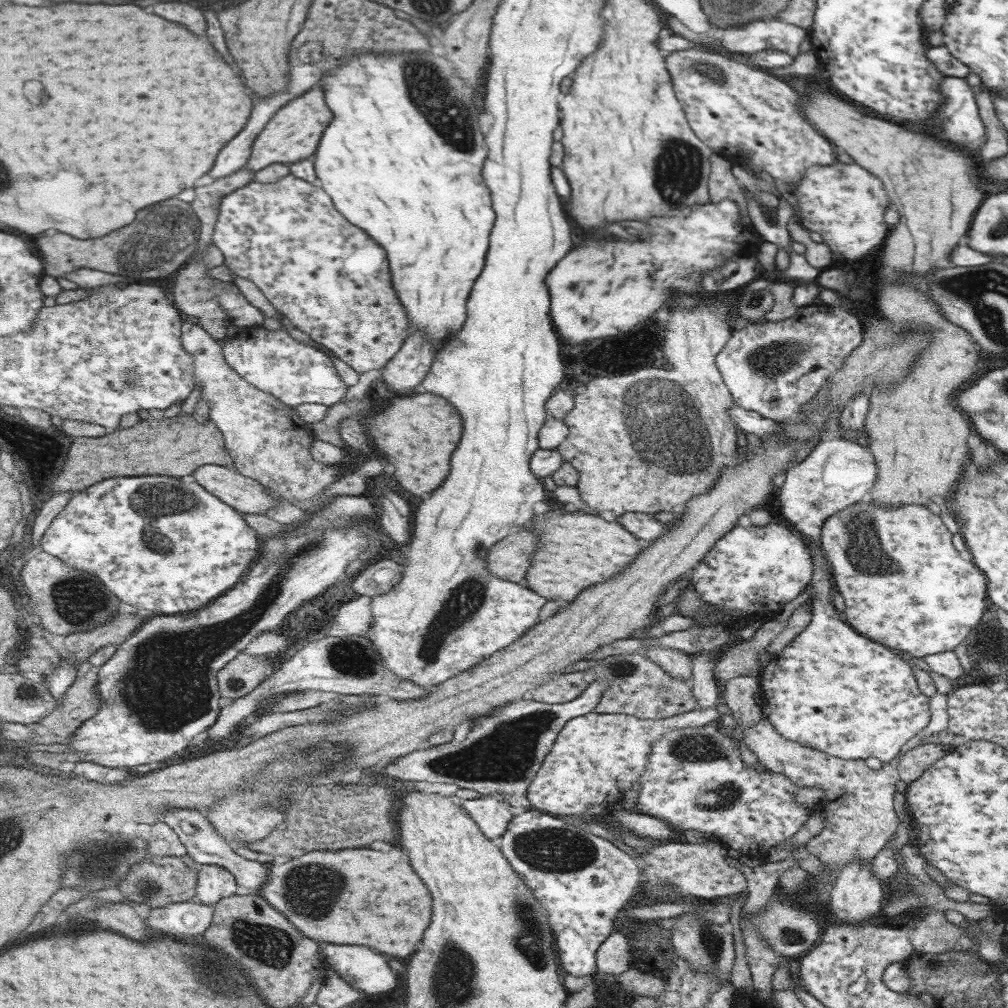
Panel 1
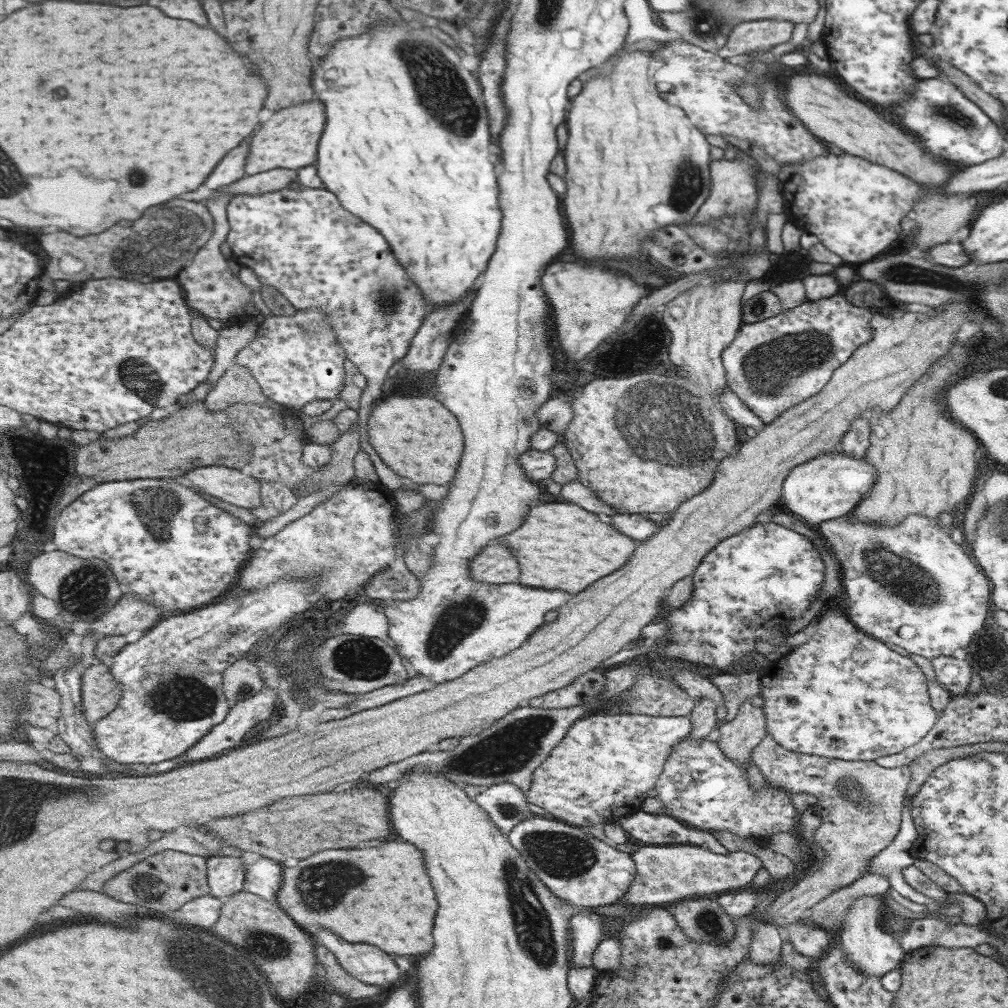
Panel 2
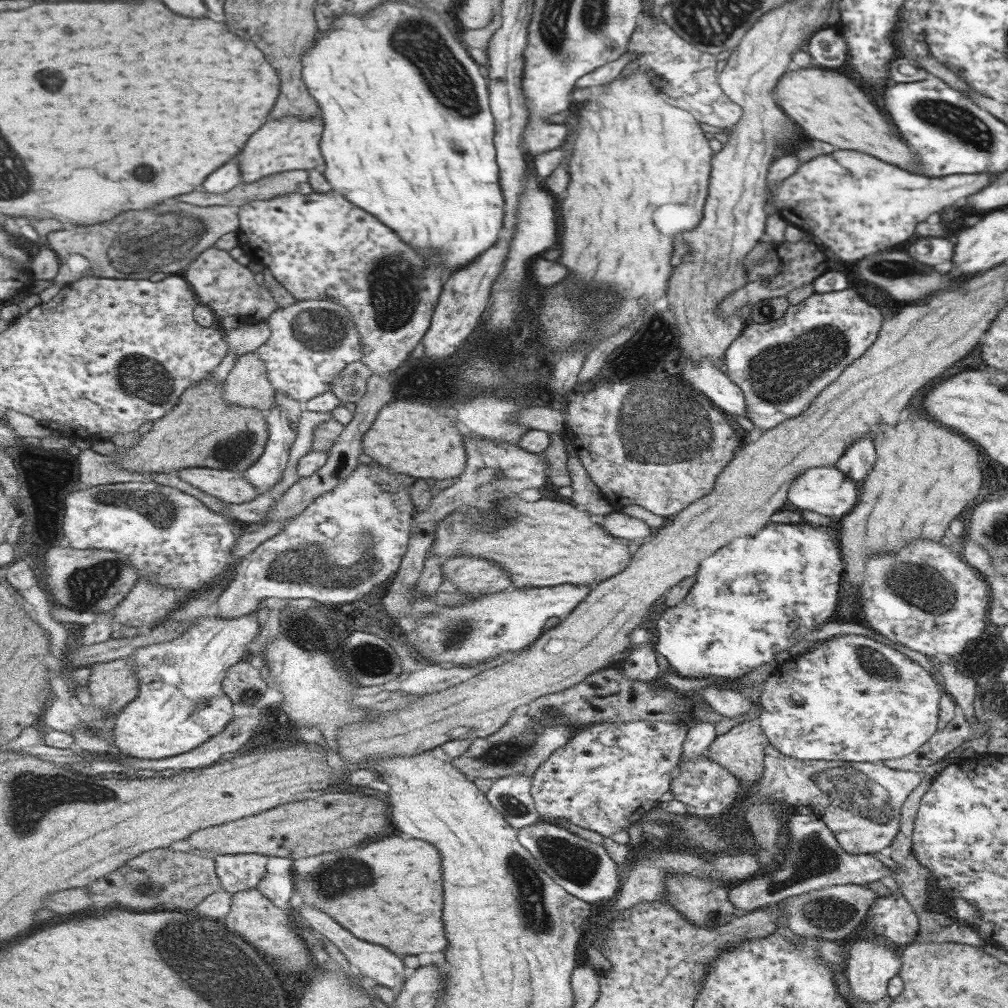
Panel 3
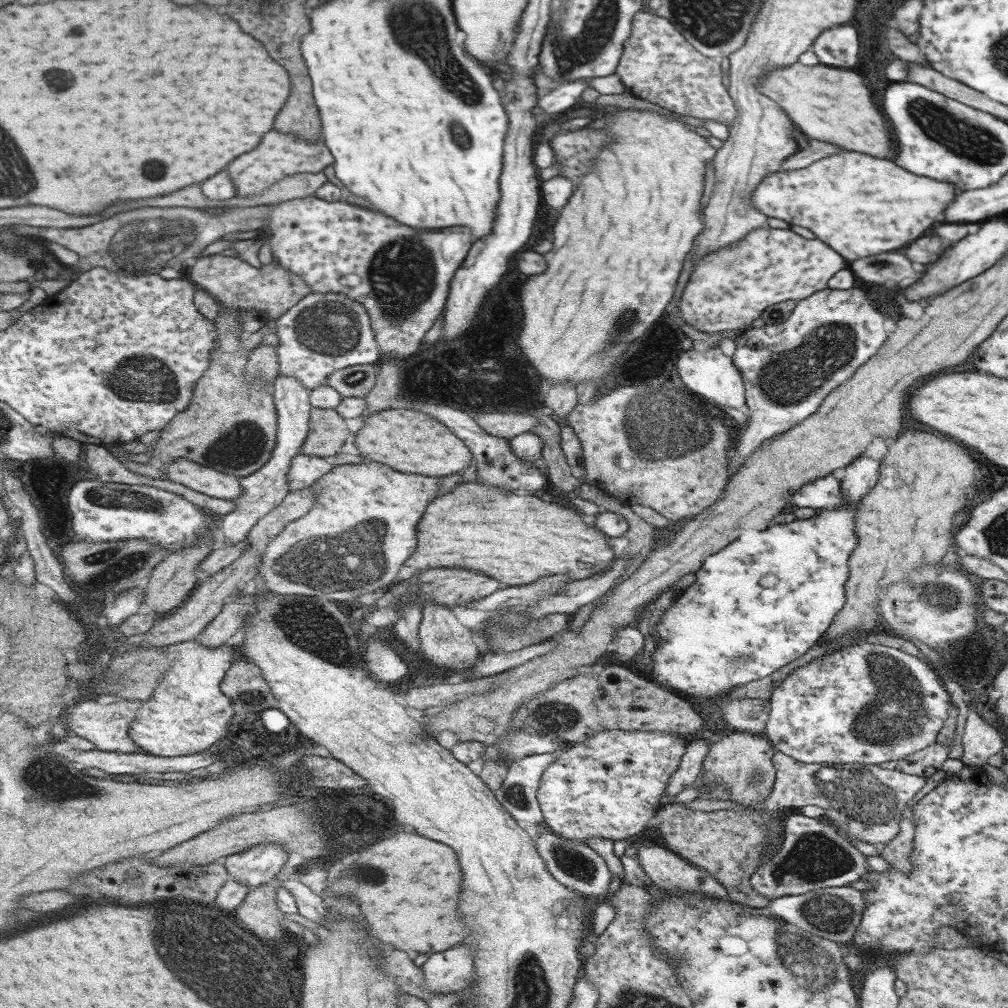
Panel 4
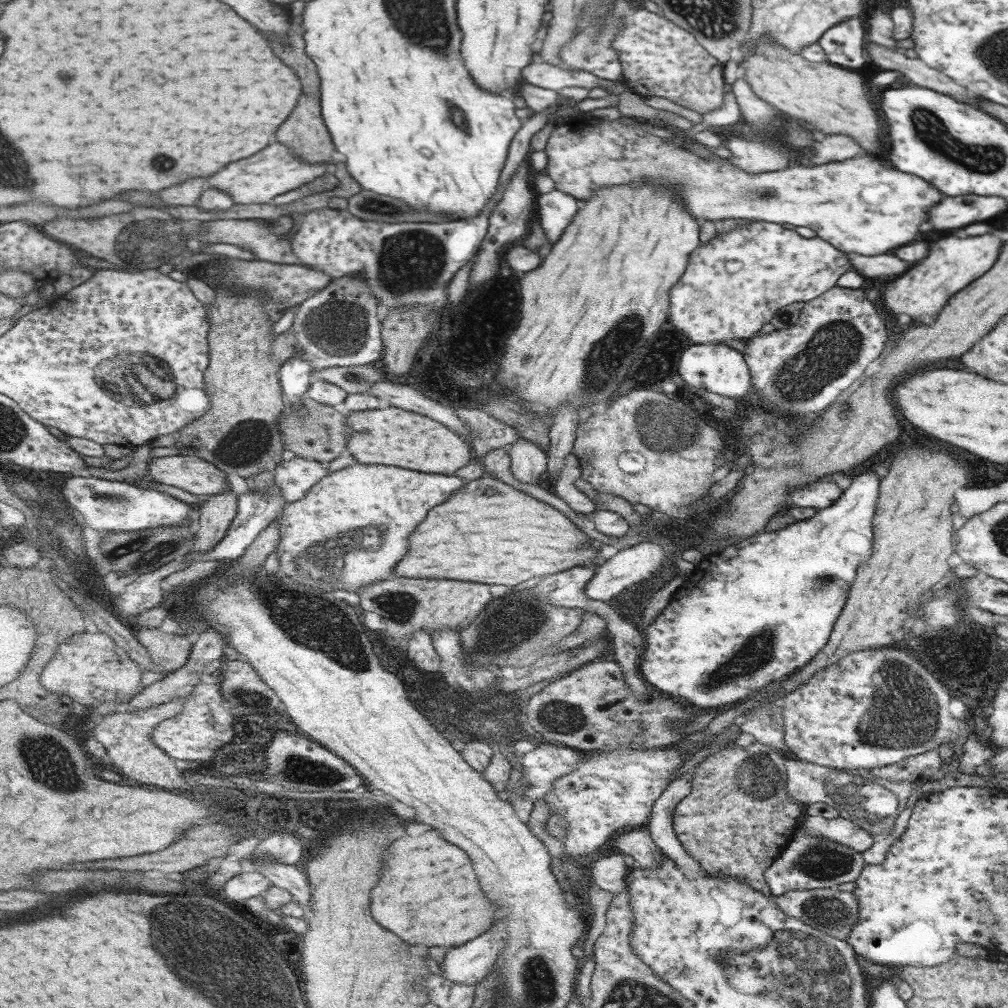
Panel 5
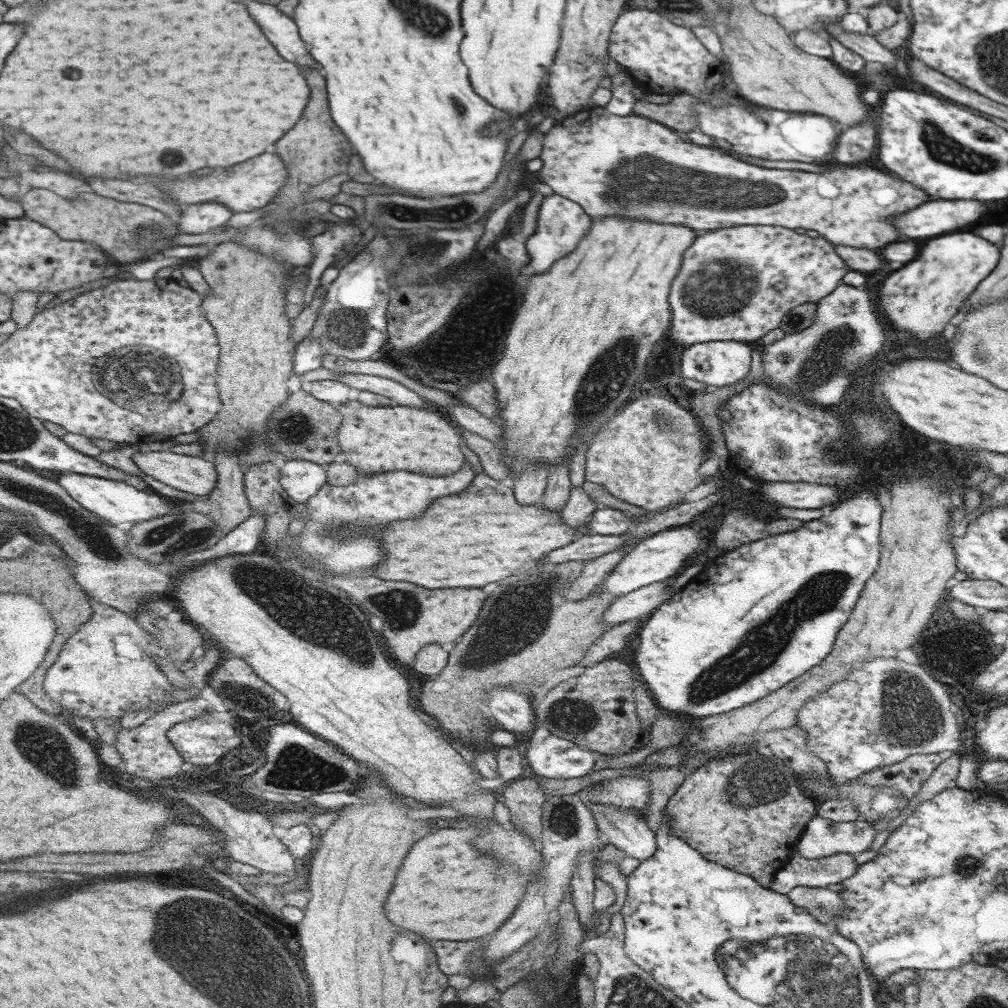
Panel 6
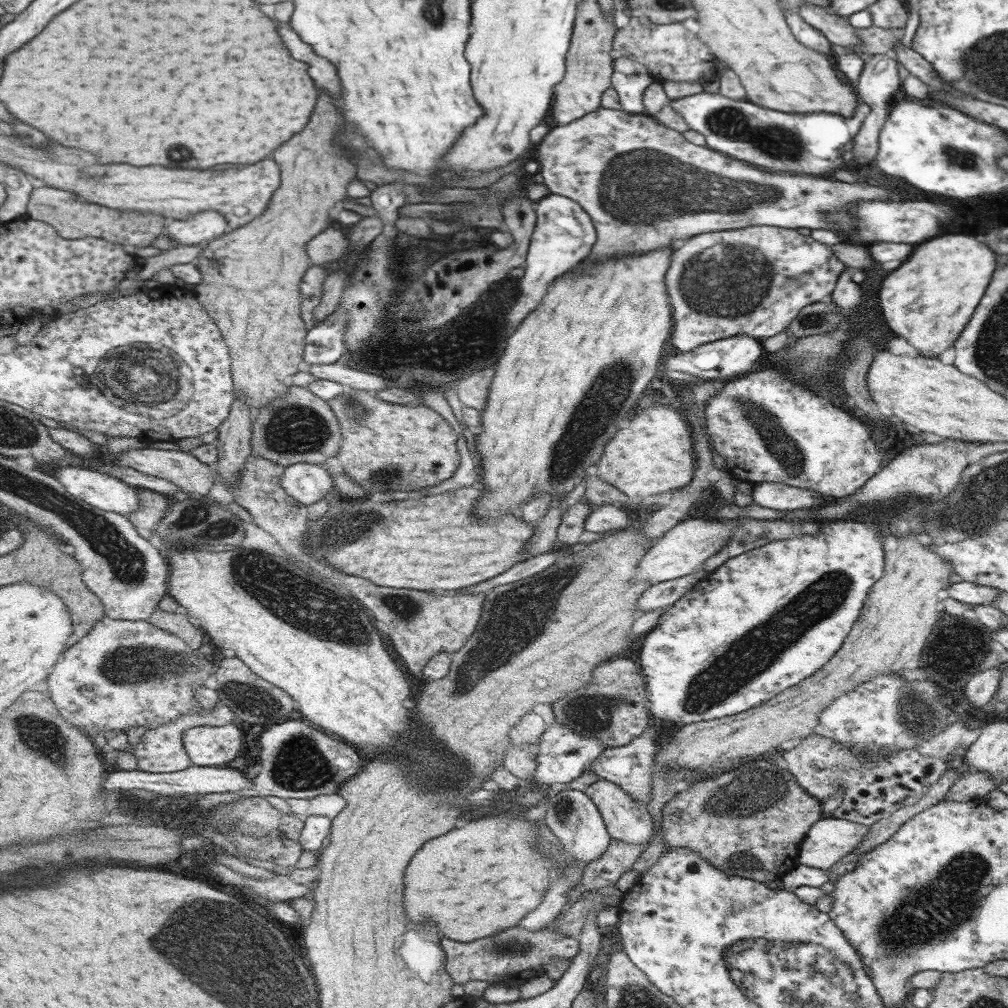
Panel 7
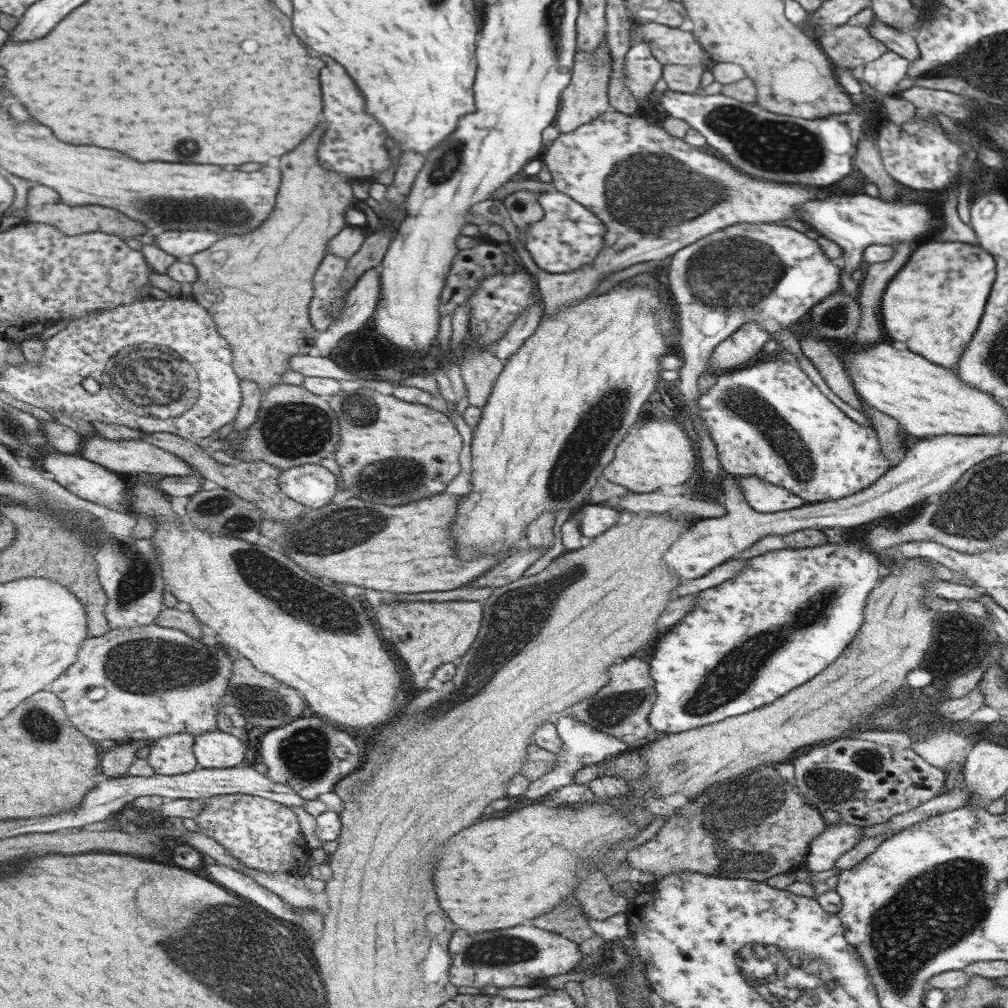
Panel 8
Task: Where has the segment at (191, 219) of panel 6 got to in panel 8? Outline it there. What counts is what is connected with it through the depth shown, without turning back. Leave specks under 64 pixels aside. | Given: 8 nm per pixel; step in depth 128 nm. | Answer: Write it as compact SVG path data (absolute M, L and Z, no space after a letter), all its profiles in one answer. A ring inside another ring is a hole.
M175 230L175 232L166 231L155 236L155 245L176 258L190 259L194 254L211 248L219 240L221 240L219 234L207 230L205 232Z

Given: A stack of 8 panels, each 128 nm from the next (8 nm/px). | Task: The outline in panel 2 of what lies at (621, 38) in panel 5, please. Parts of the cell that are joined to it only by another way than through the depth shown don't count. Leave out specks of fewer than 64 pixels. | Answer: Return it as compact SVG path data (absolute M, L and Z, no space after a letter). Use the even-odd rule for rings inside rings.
M675 36L671 40L663 42L660 48L653 51L652 54L655 59L658 59L657 61L663 62L663 66L659 66L659 70L667 70L667 66L671 66L671 62L675 62L675 60L679 62L679 68L691 70L687 74L679 74L681 86L673 88L673 100L703 134L732 135L739 140L746 140L750 146L762 148L780 166L799 165L810 158L823 156L825 146L817 140L817 137L811 138L811 133L803 128L802 121L797 116L791 116L783 108L783 104L777 100L779 90L773 84L773 80L760 82L762 106L754 108L734 90L747 78L745 67L727 64L727 62L723 62L721 55L717 56L712 51L693 46Z

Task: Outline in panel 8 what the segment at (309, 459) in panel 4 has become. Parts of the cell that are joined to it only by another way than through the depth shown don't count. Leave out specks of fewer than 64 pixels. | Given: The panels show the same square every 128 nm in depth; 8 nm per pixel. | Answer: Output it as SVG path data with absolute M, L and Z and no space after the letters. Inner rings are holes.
M305 463L282 471L280 487L293 500L312 509L333 502L337 491L338 477L318 463Z

